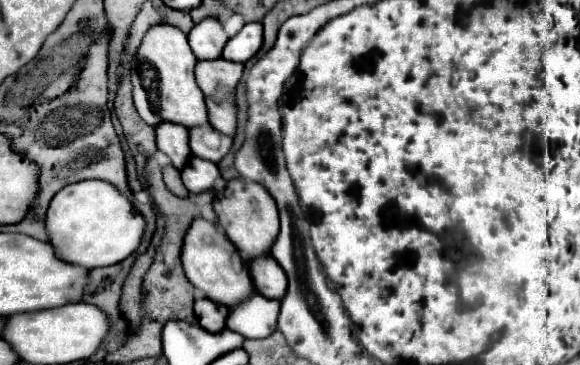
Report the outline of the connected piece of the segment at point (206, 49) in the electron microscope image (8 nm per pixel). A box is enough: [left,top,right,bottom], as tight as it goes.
[188,17,228,59]

